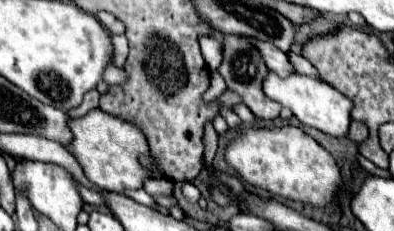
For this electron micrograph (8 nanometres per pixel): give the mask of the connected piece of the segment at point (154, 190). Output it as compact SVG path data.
M148 179L144 182L143 189L150 195L170 195L173 193L174 184L167 179Z

